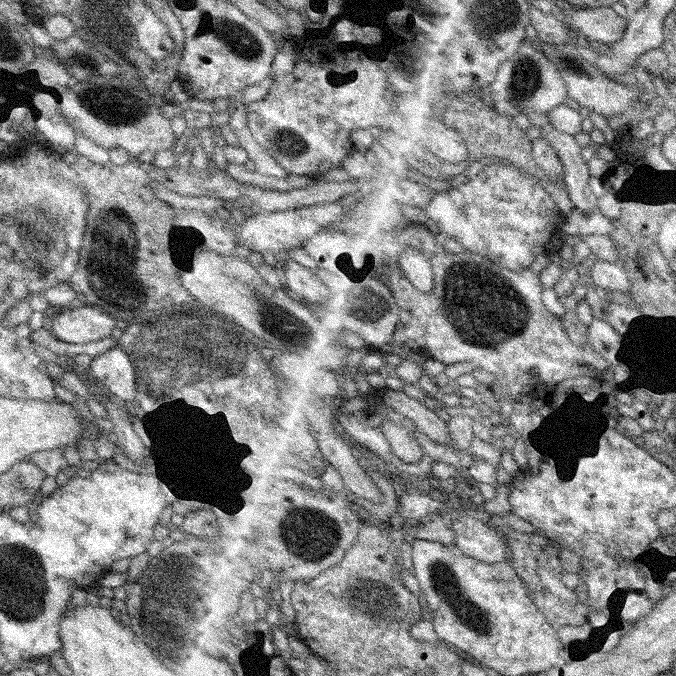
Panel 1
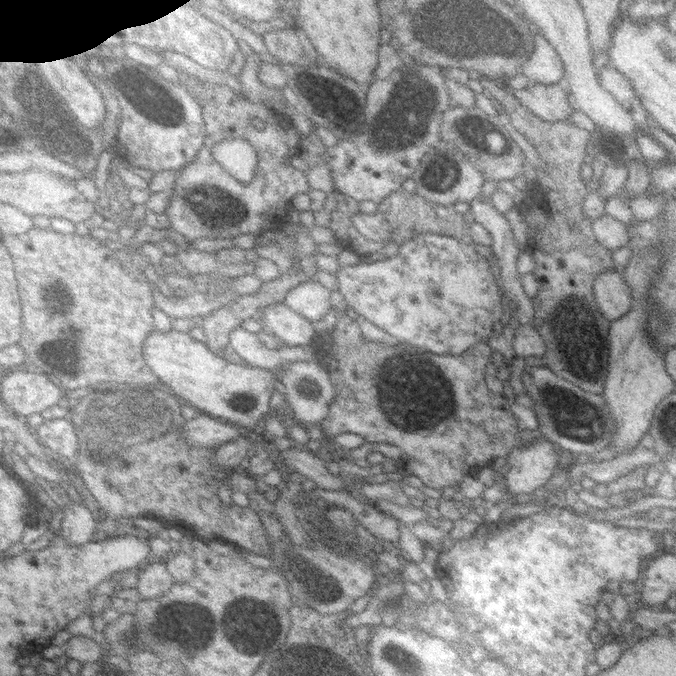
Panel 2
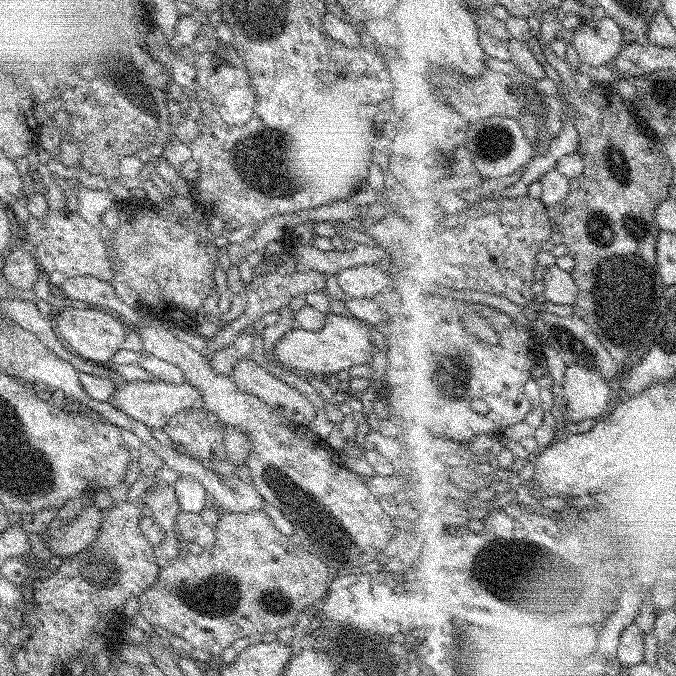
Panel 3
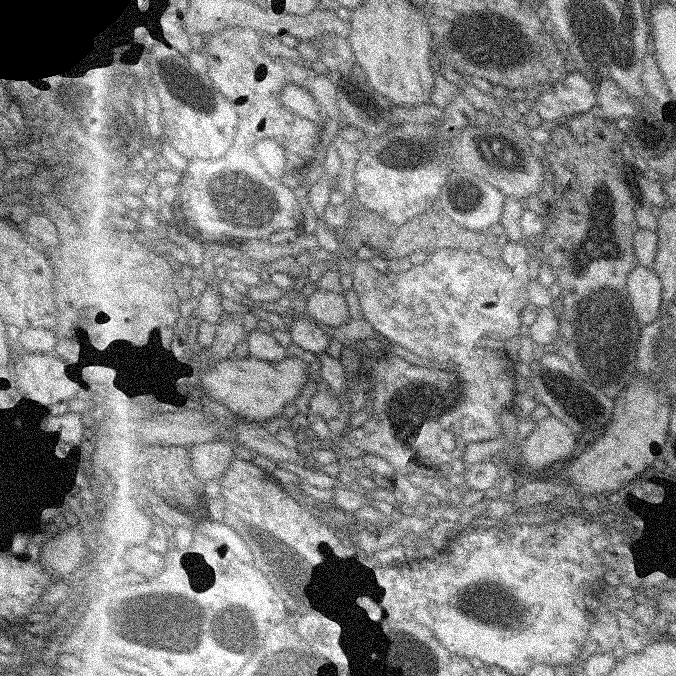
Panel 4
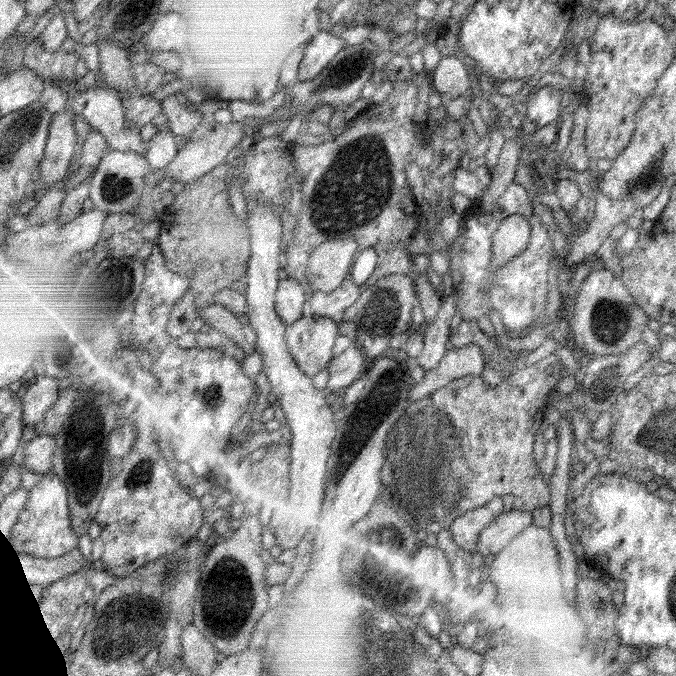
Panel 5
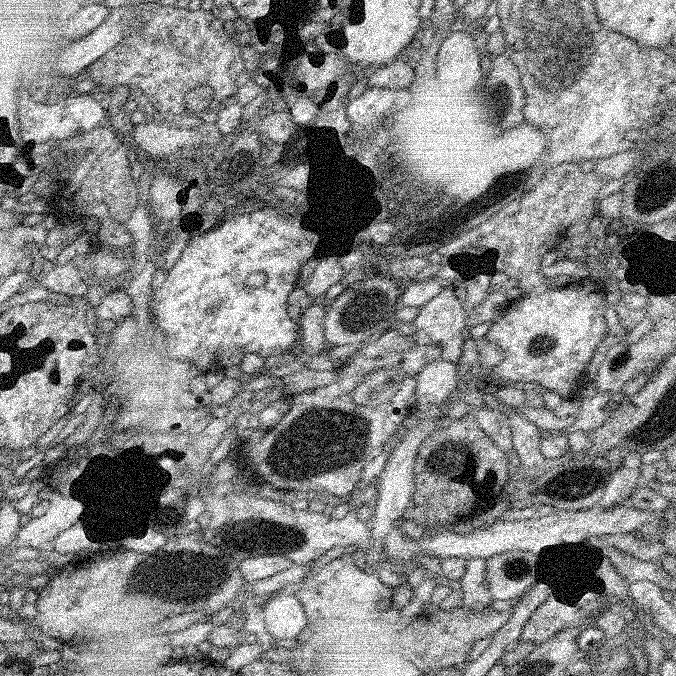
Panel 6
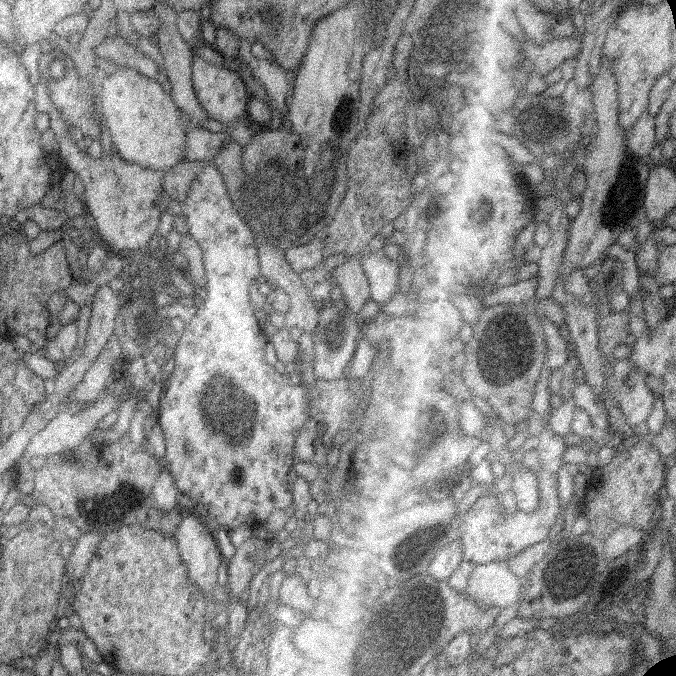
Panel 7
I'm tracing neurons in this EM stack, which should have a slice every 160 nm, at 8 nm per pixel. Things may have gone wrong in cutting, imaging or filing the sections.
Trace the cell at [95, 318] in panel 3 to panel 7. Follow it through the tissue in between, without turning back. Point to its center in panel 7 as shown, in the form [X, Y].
[221, 93]

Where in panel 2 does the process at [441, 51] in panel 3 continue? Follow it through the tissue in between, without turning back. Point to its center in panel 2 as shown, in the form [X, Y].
[336, 5]

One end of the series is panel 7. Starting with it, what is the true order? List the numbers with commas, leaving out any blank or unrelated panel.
7, 6, 5, 1, 2, 4, 3

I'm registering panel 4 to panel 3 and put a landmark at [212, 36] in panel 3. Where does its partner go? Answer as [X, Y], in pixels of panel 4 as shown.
[181, 68]

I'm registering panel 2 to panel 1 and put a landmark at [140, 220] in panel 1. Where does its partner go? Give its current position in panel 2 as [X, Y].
[77, 288]

